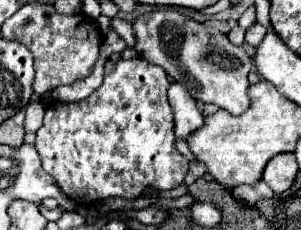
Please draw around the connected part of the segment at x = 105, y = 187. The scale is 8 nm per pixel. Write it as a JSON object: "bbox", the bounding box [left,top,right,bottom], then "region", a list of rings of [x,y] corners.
{"bbox":[36,57,188,203],"region":[[[136,57],[136,59],[130,59],[130,61],[106,61],[106,67],[104,67],[104,81],[102,85],[86,99],[82,101],[72,101],[72,103],[62,103],[62,101],[56,101],[54,105],[50,105],[46,109],[46,115],[44,115],[44,125],[36,131],[36,151],[42,159],[42,167],[48,175],[54,177],[56,185],[68,195],[72,197],[74,203],[96,203],[96,201],[104,201],[104,199],[110,199],[110,197],[124,197],[124,199],[136,199],[146,187],[156,187],[160,191],[166,191],[166,189],[174,189],[178,185],[182,185],[182,179],[188,171],[188,159],[182,157],[176,147],[174,147],[174,115],[172,115],[172,109],[168,105],[168,87],[170,87],[170,79],[166,75],[166,71],[158,65],[152,65],[152,63],[146,63],[142,57]]]}

